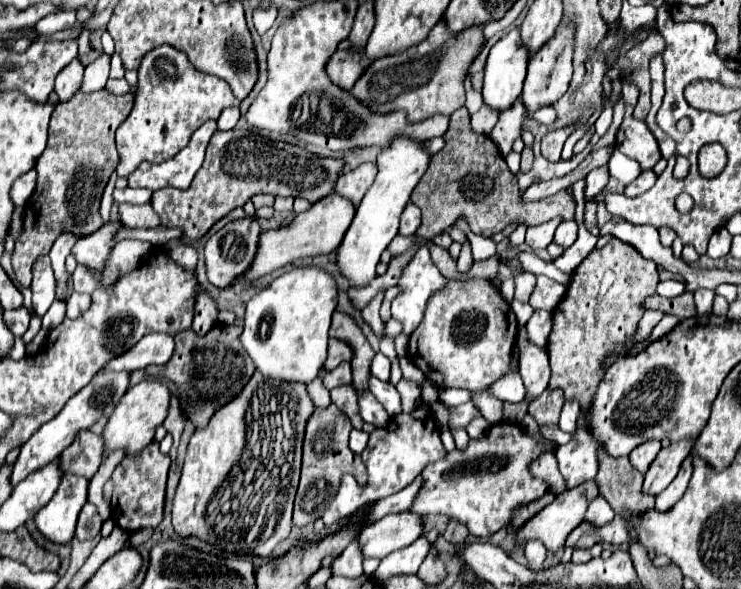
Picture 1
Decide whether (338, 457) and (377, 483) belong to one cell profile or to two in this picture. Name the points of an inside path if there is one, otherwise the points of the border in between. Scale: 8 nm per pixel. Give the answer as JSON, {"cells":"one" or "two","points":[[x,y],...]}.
{"cells":"two","points":[[321,518],[328,509],[328,506],[335,500],[342,478],[346,474],[353,474],[360,484],[364,484],[368,479],[367,468],[360,455]]}

